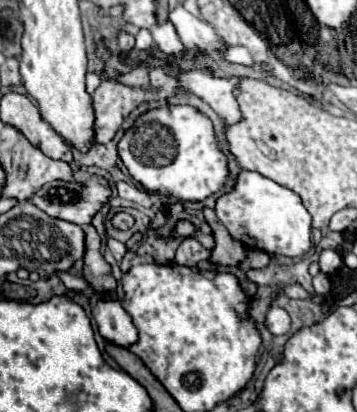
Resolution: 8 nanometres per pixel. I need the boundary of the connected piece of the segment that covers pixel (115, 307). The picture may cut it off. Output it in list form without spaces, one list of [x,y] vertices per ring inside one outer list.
[[[58,271],[58,277],[63,279],[65,287],[69,291],[75,291],[83,295],[91,305],[91,315],[97,321],[97,329],[105,341],[117,343],[121,347],[129,347],[137,341],[137,329],[129,317],[129,313],[121,307],[121,303],[109,295],[97,293],[89,281],[77,278],[67,271]]]

